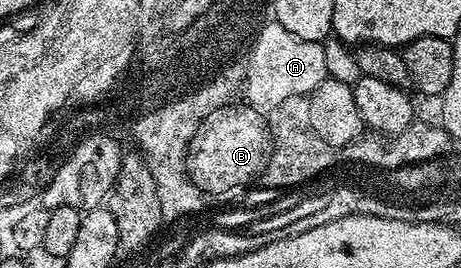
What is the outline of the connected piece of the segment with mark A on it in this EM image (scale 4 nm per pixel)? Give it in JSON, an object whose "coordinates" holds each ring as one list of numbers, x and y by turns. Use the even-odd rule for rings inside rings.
{"coordinates":[[270,26,266,33,262,34,258,49,254,50,253,62,244,70,246,76,245,97,250,100,258,100,261,94,267,94,274,98,275,103,284,101,286,97,309,96,328,76,326,70,330,62,326,59,325,45,322,42,308,40,306,43,298,41,298,37,291,37,278,26]]}

